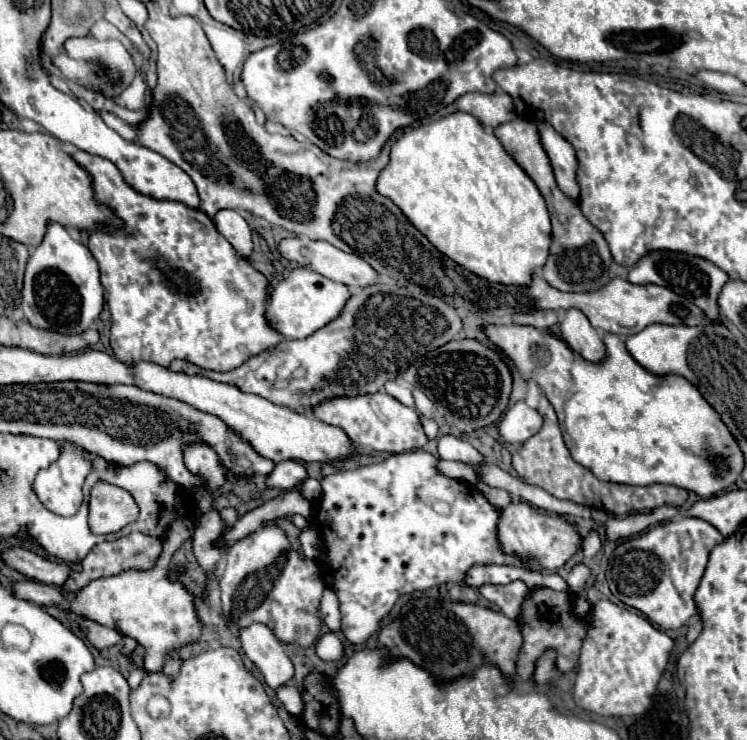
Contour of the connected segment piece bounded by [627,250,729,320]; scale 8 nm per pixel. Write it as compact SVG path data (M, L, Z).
M653 250L653 252L645 254L645 258L635 262L633 266L629 266L627 280L633 284L657 284L657 286L665 286L673 292L679 292L679 294L687 296L693 304L697 304L711 320L719 320L721 316L719 316L717 296L719 296L723 284L729 280L729 276L719 266L715 266L713 262L709 262L705 258L683 254L683 252L671 252L671 250Z

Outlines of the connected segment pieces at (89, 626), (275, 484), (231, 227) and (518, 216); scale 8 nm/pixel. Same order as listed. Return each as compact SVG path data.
M81 616L79 628L97 650L107 650L111 646L117 646L123 640L121 632L117 632L113 628L107 628L107 626L101 626L101 624L85 618L85 616Z
M287 460L287 462L279 462L275 466L275 470L267 478L267 484L271 488L293 490L293 488L299 488L305 478L307 478L305 464L297 462L297 460Z
M219 210L213 218L217 230L233 244L233 248L243 254L249 256L253 250L253 242L251 242L251 228L247 224L247 220L237 212L237 210Z
M453 112L441 120L435 120L431 124L425 124L425 126L417 126L417 128L411 128L407 132L403 132L395 144L391 146L391 154L389 154L389 164L381 170L379 178L377 178L377 192L389 200L393 200L399 210L411 220L411 224L421 232L425 234L425 238L445 256L449 256L453 262L457 262L459 266L467 268L469 272L489 280L489 282L499 282L499 284L517 284L517 286L527 286L531 282L531 272L537 268L537 266L543 266L547 256L549 256L549 244L551 244L551 222L549 222L549 212L547 212L547 206L545 206L545 200L543 196L539 194L535 182L517 166L517 162L503 150L501 142L491 134L487 132L481 122L477 118L473 118L471 114L467 112Z

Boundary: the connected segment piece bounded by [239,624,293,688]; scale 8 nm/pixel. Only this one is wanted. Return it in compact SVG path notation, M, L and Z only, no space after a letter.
M251 624L239 630L239 638L245 654L263 672L265 682L271 688L279 688L293 678L293 664L269 626Z

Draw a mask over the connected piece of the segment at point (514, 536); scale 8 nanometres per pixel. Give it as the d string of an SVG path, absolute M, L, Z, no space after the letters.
M513 502L505 510L501 510L499 540L507 554L531 556L549 570L563 566L577 552L579 546L579 536L569 522L565 522L561 516L549 516L547 512L535 510L525 502Z

